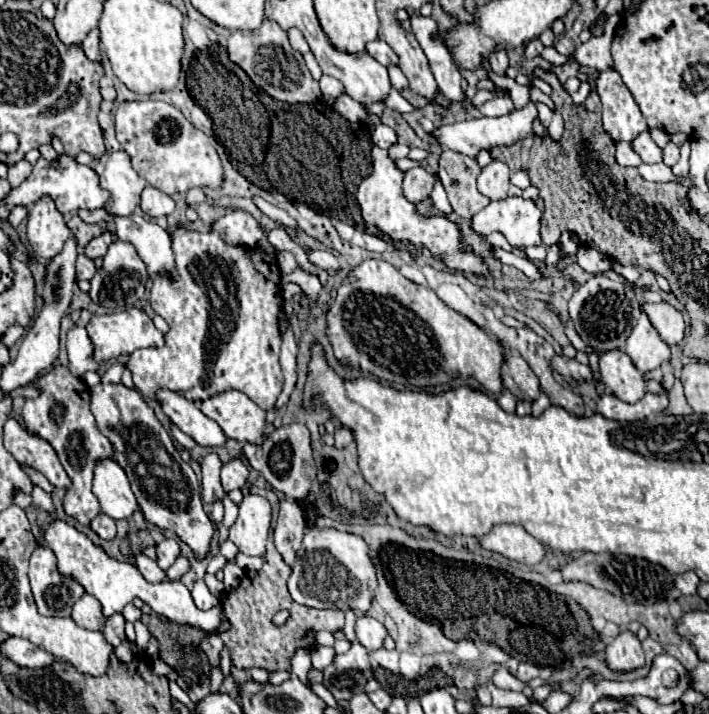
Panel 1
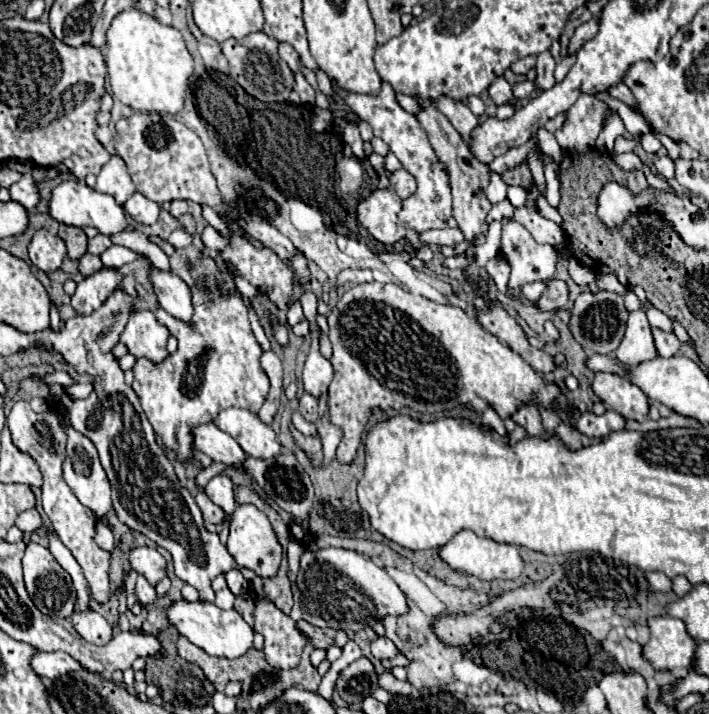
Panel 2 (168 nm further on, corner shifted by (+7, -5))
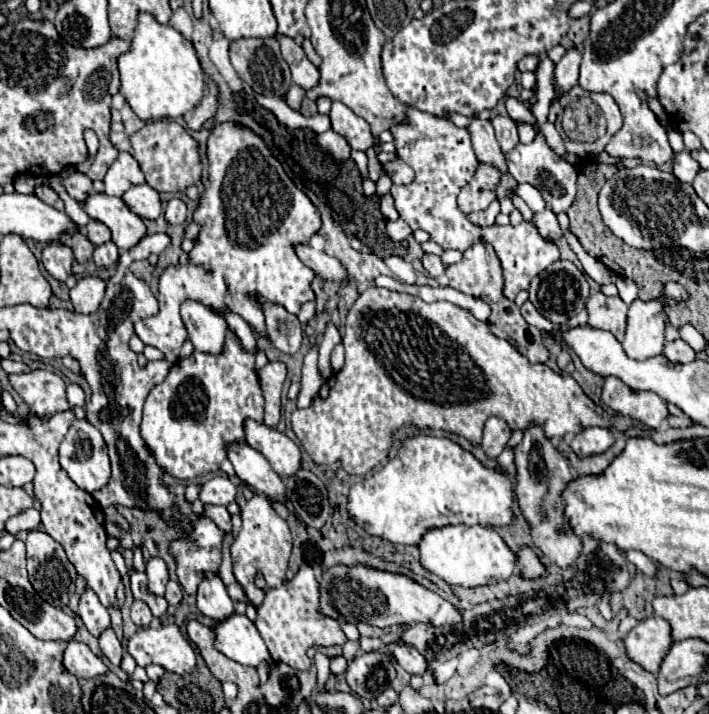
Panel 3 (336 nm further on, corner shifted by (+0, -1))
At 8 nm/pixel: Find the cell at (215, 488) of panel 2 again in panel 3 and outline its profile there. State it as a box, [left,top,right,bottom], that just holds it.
[199,476,237,504]

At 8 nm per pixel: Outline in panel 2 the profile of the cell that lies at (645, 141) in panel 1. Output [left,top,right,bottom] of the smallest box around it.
[654,154,674,180]

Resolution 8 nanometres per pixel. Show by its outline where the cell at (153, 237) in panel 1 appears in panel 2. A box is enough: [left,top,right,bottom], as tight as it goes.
[150,268,194,326]

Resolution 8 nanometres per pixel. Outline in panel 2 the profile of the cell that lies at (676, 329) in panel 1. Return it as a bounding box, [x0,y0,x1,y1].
[652,328,680,358]

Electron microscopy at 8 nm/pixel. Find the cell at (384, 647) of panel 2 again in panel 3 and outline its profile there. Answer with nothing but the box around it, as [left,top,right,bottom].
[393,644,427,674]

